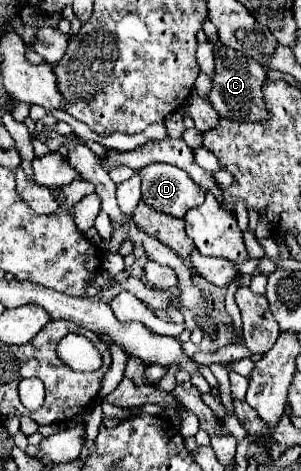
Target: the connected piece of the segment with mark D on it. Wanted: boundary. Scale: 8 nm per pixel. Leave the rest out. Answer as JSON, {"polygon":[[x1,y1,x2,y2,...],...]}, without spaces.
{"polygon":[[149,164,139,170,139,176,145,204,175,218,183,218,187,210,205,200,203,188,177,166]]}

